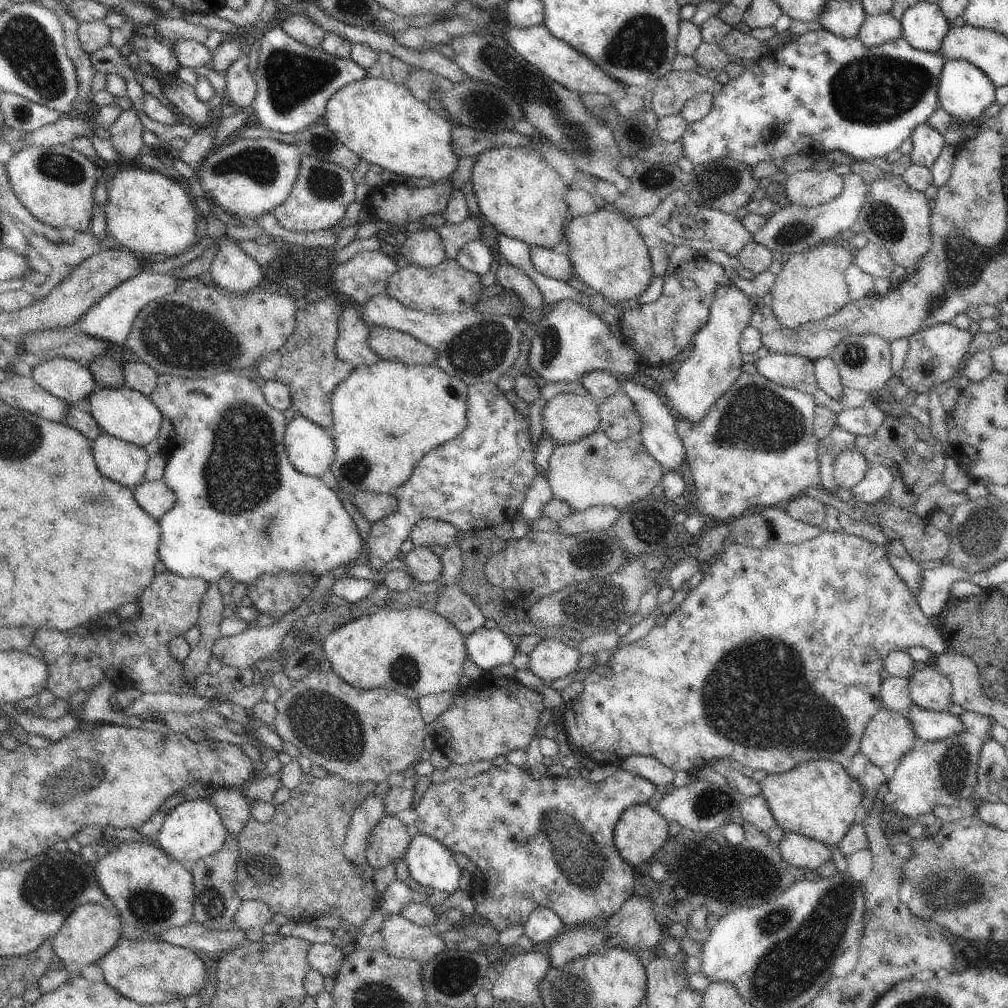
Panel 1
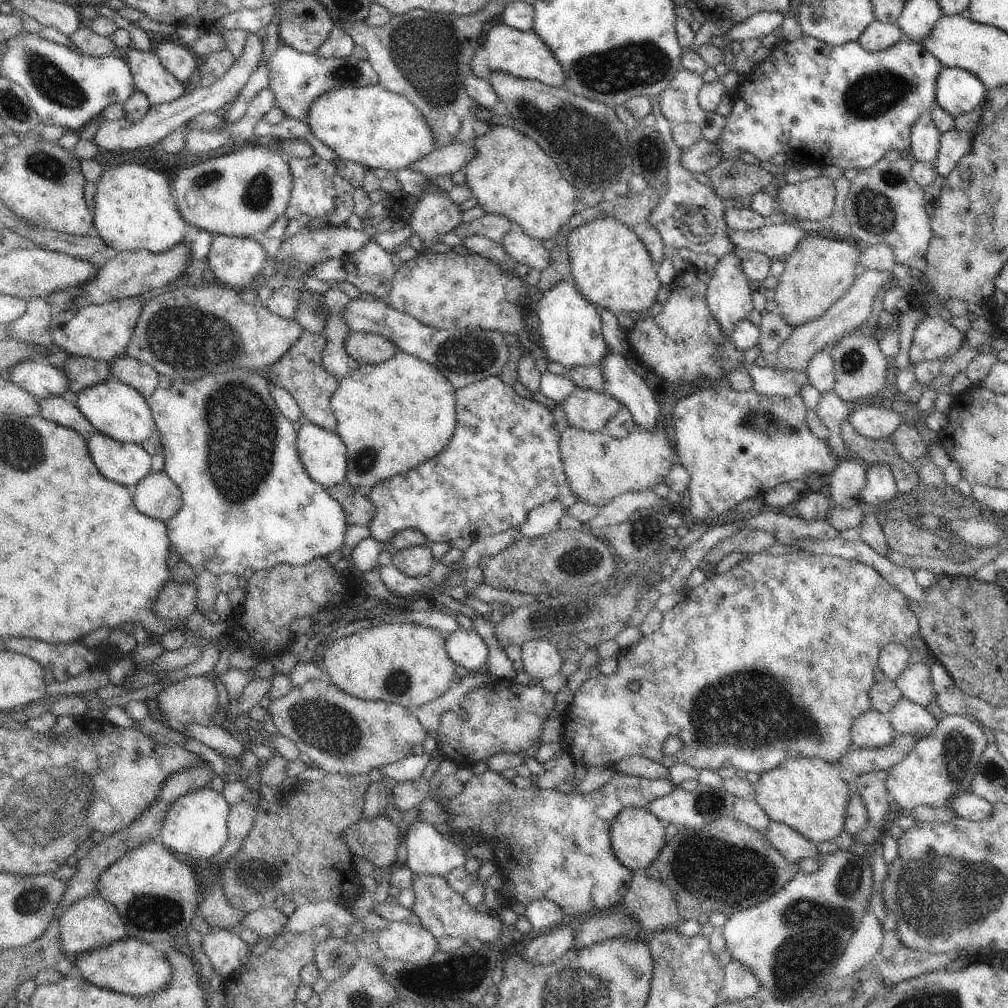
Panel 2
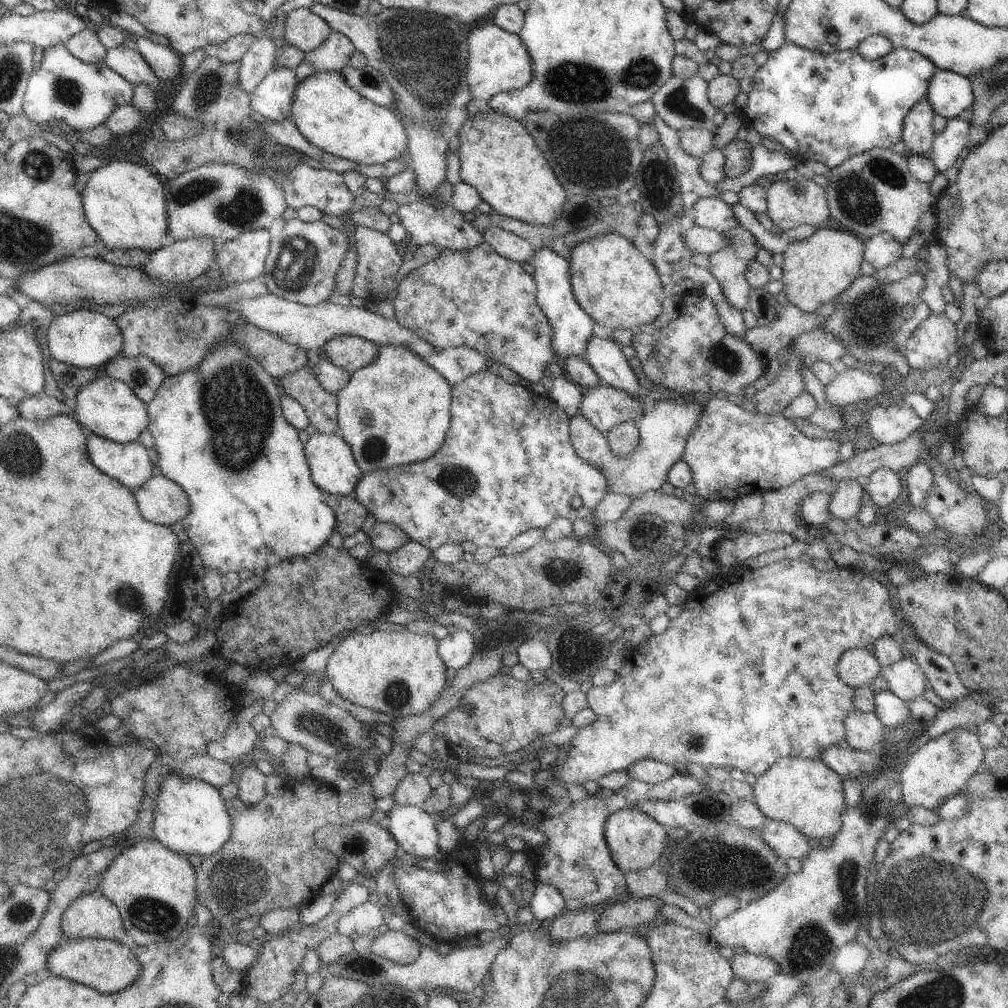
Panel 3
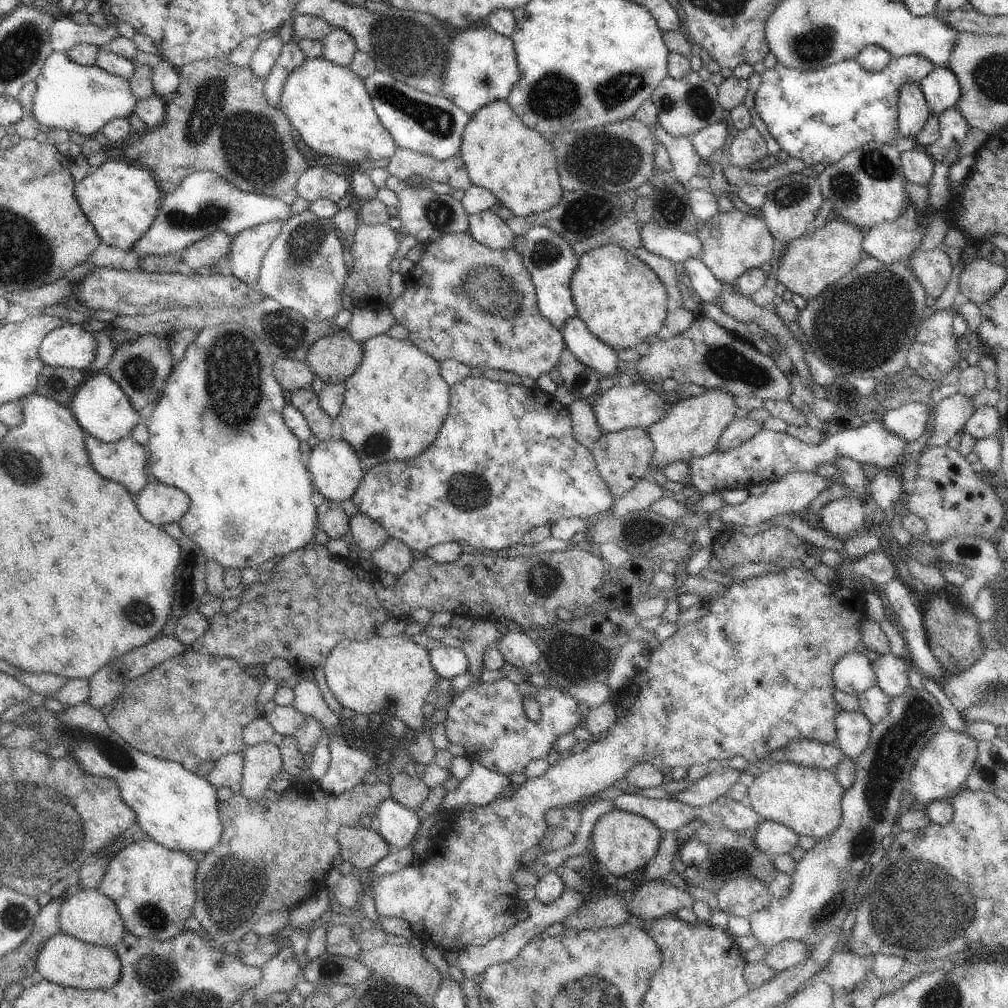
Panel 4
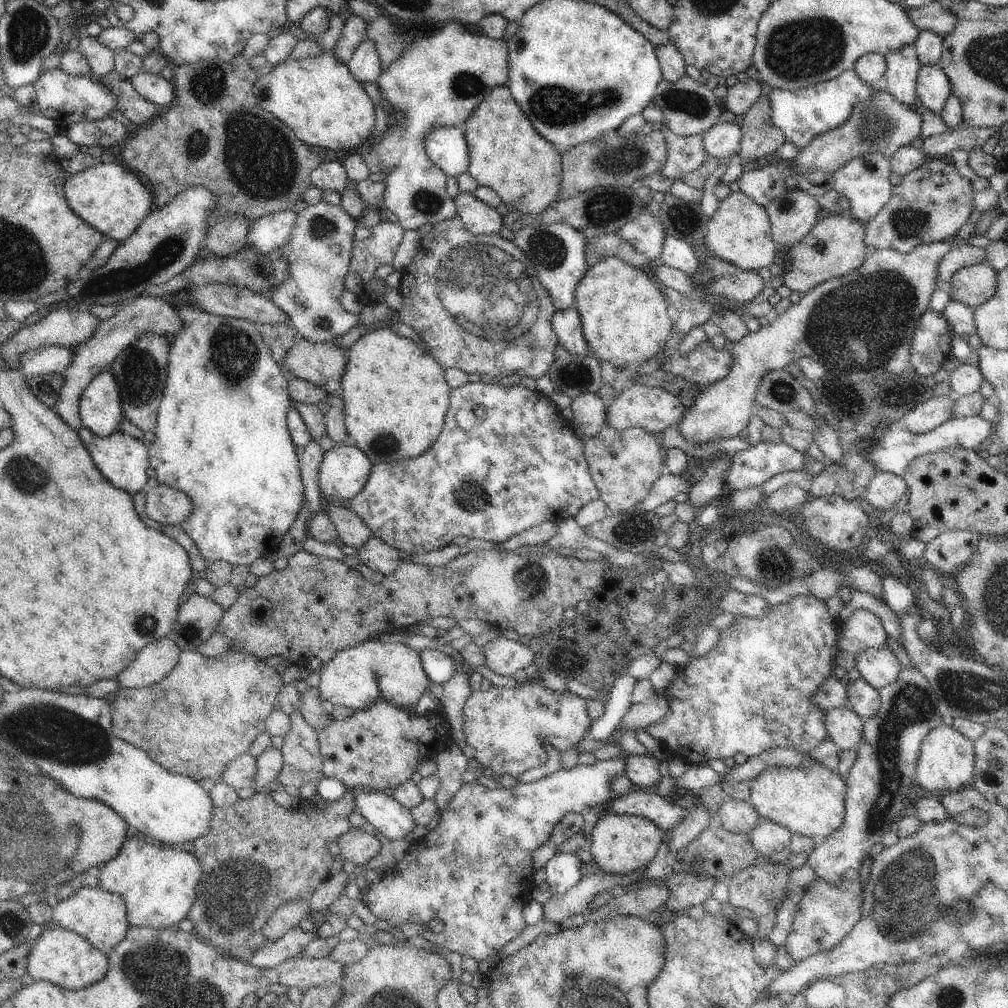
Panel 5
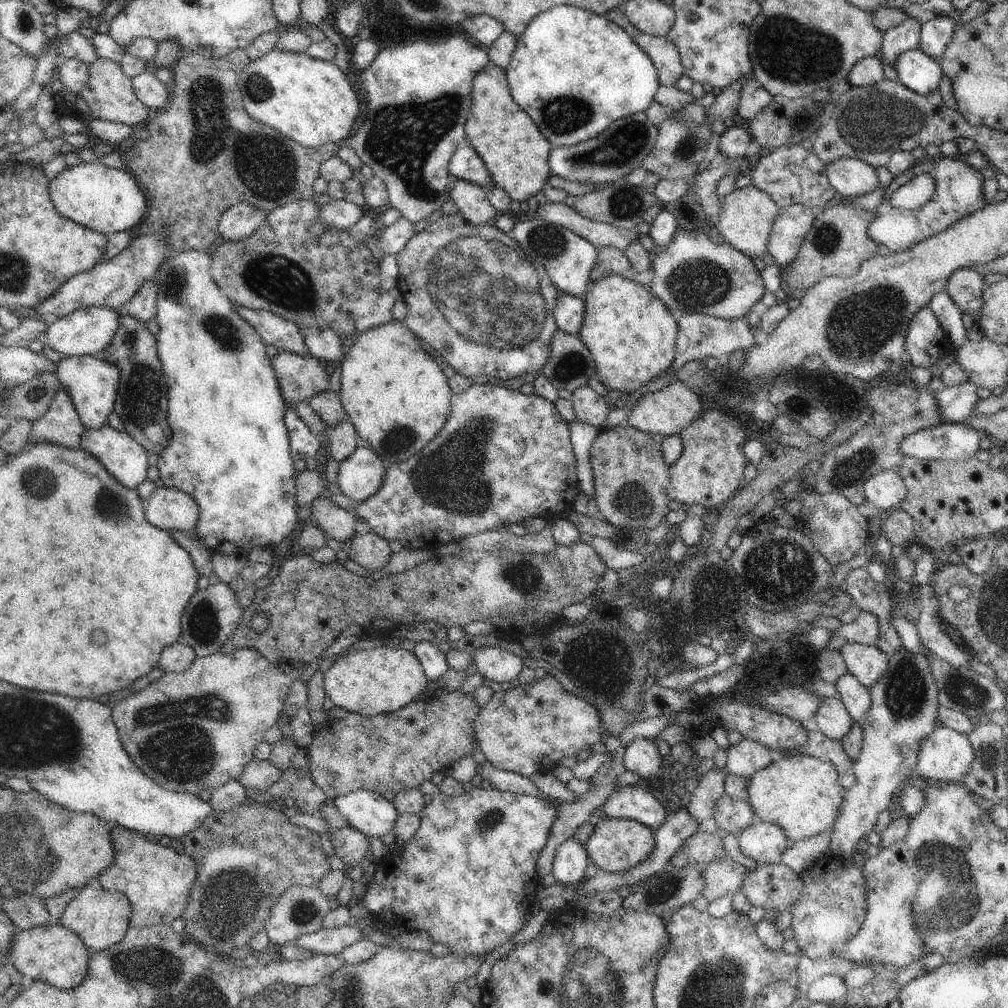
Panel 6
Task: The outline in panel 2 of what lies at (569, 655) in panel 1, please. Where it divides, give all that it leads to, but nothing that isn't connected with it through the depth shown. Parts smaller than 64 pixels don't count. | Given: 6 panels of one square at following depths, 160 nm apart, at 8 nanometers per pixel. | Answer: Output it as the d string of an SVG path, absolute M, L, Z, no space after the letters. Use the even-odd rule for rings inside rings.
M531 640L521 650L523 668L534 679L542 680L560 673L562 657L549 640Z

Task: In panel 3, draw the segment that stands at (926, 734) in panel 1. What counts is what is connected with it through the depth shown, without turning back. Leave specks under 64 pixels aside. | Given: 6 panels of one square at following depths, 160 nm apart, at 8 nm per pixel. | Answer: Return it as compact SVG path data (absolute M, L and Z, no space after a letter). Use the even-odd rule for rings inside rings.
M889 690L876 691L873 694L873 699L873 713L886 729L894 728L907 721L909 717L908 707L893 692Z

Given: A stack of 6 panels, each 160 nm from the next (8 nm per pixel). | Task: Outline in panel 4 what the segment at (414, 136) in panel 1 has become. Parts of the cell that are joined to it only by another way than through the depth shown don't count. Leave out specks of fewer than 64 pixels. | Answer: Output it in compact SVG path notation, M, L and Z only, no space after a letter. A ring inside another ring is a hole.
M316 57L304 59L300 66L296 67L283 82L278 108L291 122L297 137L302 138L310 148L320 155L332 156L350 167L357 166L358 162L370 160L379 161L382 158L390 158L397 149L392 135L384 128L377 117L373 100L366 90L364 81L352 72L350 67L334 64L325 58Z

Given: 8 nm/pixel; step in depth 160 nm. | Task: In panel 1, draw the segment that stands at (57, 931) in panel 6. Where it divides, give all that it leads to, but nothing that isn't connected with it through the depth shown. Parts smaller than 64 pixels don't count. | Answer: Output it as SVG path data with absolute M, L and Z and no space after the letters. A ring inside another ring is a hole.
M124 938L97 964L102 968L106 984L140 1004L169 1003L176 999L184 1001L188 996L202 993L209 984L205 980L205 964L198 957L198 952L165 941Z

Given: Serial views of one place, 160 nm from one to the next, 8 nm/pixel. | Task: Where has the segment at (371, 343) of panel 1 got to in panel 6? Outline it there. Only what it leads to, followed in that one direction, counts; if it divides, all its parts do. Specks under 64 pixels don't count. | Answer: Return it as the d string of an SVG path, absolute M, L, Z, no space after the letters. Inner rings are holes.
M281 351L271 359L282 398L292 407L295 402L308 402L330 390L330 371L312 356L301 357Z

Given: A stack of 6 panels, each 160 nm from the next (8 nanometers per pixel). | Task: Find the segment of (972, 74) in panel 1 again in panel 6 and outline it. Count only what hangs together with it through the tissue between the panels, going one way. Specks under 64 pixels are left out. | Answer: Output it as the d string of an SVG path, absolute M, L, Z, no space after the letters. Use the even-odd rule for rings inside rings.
M921 48L899 54L893 67L898 74L898 82L924 96L938 89L942 80L943 72L940 64L938 64L934 57L926 54Z

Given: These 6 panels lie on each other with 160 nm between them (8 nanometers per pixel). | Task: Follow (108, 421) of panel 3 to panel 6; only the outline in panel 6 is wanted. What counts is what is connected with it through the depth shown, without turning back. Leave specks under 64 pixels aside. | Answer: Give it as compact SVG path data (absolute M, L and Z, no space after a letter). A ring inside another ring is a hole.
M82 355L79 357L66 357L59 361L54 374L59 378L60 390L66 391L69 400L78 411L85 430L96 430L108 424L108 415L114 410L117 395L120 369L95 355Z

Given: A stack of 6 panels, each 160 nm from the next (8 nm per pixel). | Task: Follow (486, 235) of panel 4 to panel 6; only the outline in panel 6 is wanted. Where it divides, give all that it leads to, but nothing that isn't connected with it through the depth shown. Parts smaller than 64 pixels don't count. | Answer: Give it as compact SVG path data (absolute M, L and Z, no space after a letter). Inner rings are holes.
M457 179L454 183L450 197L470 224L494 222L500 215L490 204L485 188L462 179Z

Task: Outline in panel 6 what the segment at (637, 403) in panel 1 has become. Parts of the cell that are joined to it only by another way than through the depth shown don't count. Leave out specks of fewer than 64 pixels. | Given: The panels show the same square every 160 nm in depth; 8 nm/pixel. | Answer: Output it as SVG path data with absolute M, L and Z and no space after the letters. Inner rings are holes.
M561 293L557 298L553 315L558 329L571 335L578 335L585 317L583 297Z

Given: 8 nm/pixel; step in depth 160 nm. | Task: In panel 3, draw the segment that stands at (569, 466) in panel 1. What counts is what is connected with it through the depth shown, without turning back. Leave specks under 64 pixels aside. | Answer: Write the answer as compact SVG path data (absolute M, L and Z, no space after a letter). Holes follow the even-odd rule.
M658 401L650 412L645 412L636 422L639 445L634 452L625 454L614 454L605 434L592 426L580 411L569 420L569 435L577 455L601 468L607 476L610 493L637 498L648 491L655 493L667 481L669 470L681 460L688 437L699 427L704 411L705 406L694 402Z

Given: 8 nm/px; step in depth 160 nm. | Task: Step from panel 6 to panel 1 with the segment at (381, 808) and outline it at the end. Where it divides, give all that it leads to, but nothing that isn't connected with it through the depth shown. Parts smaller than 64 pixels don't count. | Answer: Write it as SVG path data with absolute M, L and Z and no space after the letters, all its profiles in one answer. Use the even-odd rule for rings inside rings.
M415 831L404 856L410 879L425 886L428 891L454 894L459 888L461 869L452 854L435 838Z

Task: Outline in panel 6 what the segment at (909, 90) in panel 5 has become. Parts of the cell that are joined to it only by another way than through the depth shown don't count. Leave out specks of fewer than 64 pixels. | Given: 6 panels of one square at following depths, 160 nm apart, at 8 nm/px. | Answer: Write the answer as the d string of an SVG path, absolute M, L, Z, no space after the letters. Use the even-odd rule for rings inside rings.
M908 17L883 34L882 52L888 64L893 66L899 54L920 48L922 25L918 19Z

